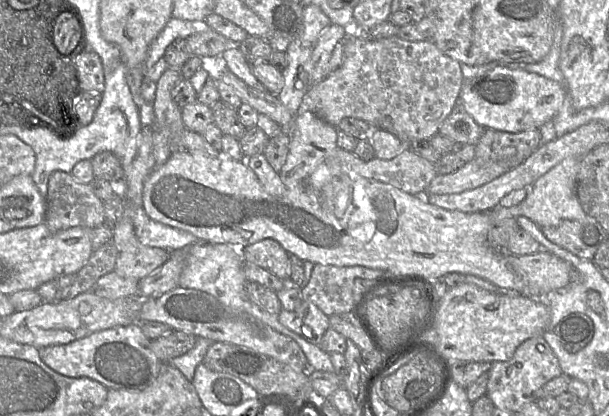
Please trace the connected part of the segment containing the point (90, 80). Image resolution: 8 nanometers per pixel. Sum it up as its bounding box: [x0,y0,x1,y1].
[74,49,105,93]

